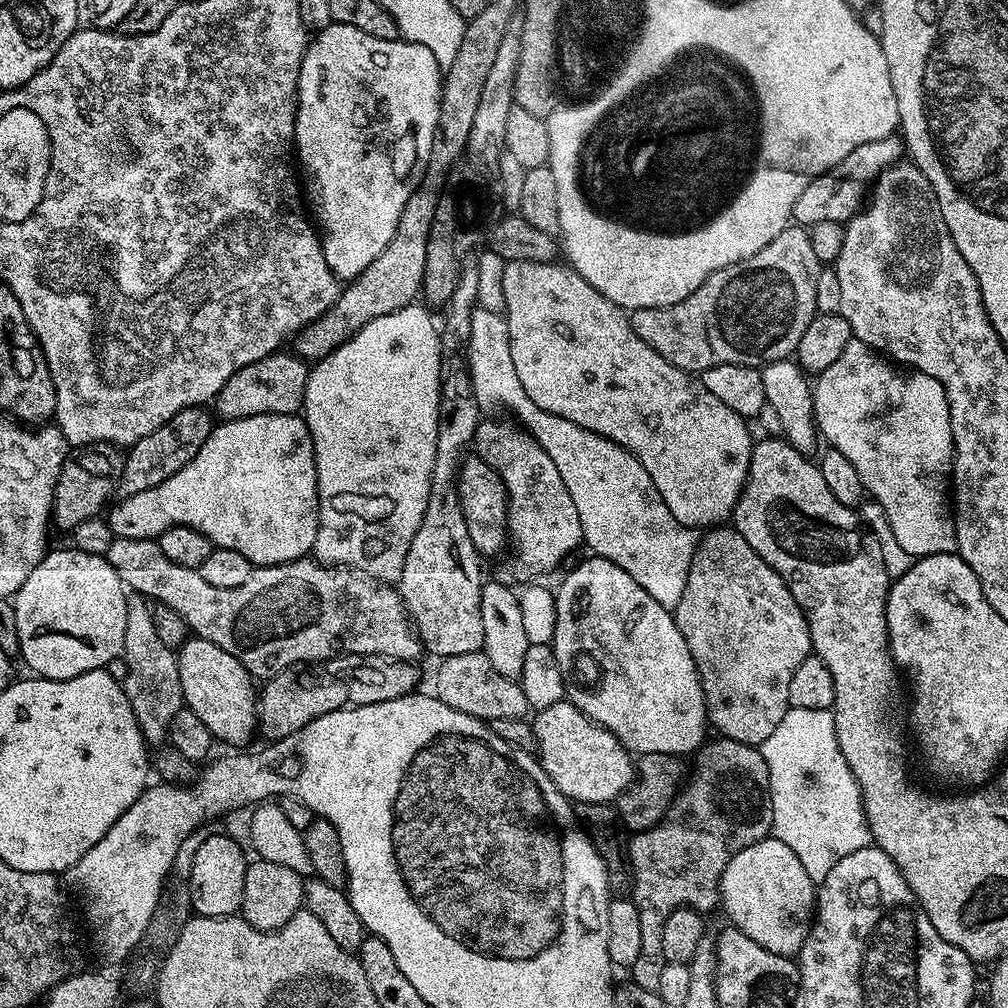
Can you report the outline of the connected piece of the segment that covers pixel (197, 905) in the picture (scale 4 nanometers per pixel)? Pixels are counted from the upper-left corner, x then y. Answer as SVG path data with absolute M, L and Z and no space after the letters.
M204 836L198 854L194 854L194 866L186 878L191 911L198 916L235 916L242 906L242 886L246 886L246 870L250 863L244 857L240 844L228 836Z

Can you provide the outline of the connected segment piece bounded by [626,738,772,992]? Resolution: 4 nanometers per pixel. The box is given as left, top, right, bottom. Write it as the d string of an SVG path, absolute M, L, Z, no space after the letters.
M709 739L695 753L696 765L691 765L690 775L676 793L668 813L650 830L637 832L626 844L626 860L630 865L630 899L636 903L638 918L642 918L642 947L638 962L630 970L631 983L642 986L642 990L658 992L658 981L668 959L662 954L662 926L666 918L679 908L692 908L695 912L708 914L712 907L720 904L720 879L734 854L754 846L754 842L769 839L772 831L772 803L768 797L770 778L768 767L759 747L725 740Z

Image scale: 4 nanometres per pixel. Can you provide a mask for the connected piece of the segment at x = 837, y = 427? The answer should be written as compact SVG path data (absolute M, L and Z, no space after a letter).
M853 339L846 342L846 350L838 354L838 358L826 370L815 377L812 397L814 398L814 410L816 411L816 426L821 437L828 439L827 443L833 448L842 450L850 462L854 462L854 470L858 470L858 478L862 478L865 493L872 496L880 503L883 519L887 520L888 528L898 538L898 546L906 550L913 558L921 556L933 556L943 552L956 552L956 517L953 505L950 503L950 477L952 474L952 431L950 430L950 406L946 402L946 390L938 378L930 374L922 374L915 370L905 371L905 376L895 363L889 362L876 349L861 340Z

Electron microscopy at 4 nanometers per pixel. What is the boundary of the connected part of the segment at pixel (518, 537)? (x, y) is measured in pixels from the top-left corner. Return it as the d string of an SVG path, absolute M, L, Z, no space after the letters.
M481 419L474 452L500 475L508 491L508 538L512 557L504 568L507 579L532 582L543 577L540 576L543 572L558 567L576 547L581 547L584 531L574 498L570 498L570 490L566 490L566 482L562 482L562 474L558 474L558 466L554 466L550 454L546 454L523 427L512 424Z

